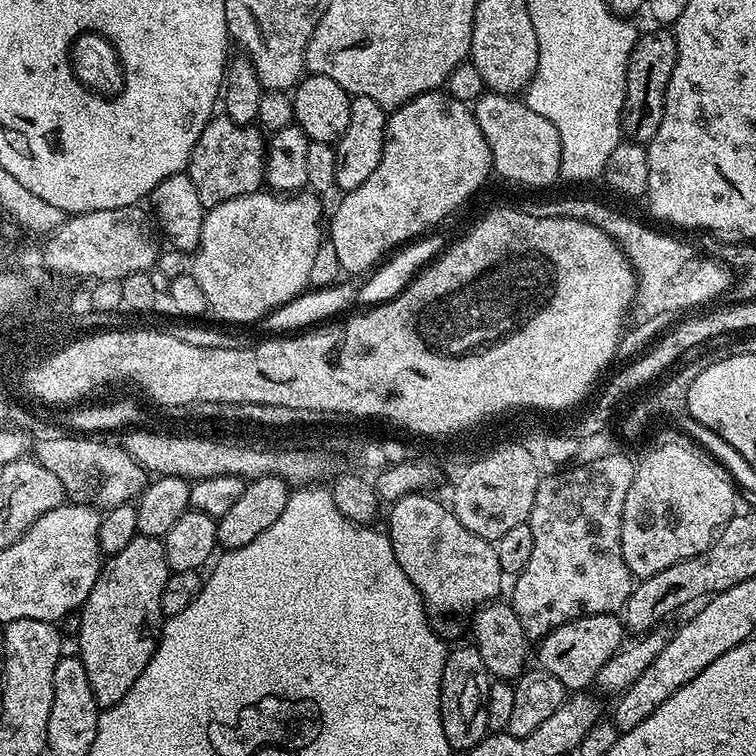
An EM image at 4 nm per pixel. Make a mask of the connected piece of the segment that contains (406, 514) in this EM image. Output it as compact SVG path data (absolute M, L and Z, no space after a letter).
M414 492L404 496L401 500L393 503L387 509L388 528L386 535L392 543L394 558L398 558L398 566L414 582L414 586L420 592L424 600L424 608L428 611L429 617L434 621L434 627L442 638L456 636L460 632L460 624L456 620L466 621L479 611L483 606L493 603L500 592L500 587L506 583L506 577L502 570L502 562L498 562L495 543L462 526L458 518L453 514L451 507L440 500L435 500L432 494L421 494Z

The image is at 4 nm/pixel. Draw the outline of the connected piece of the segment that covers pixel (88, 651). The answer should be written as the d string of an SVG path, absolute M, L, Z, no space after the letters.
M138 534L124 549L118 550L118 554L107 557L107 559L103 561L98 578L86 598L84 607L79 609L78 612L78 617L80 616L80 649L78 649L78 655L81 662L86 666L86 678L90 678L90 690L94 690L94 698L101 709L106 709L110 706L114 706L118 702L122 702L126 690L130 690L130 686L134 686L134 682L138 682L138 674L142 674L142 670L146 670L146 666L150 662L150 658L156 649L156 641L160 638L160 629L166 619L164 611L162 610L162 586L166 586L166 578L169 574L170 569L166 562L164 541L155 536L141 536Z

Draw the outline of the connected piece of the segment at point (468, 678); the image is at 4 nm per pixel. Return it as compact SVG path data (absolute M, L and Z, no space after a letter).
M453 647L449 651L440 683L440 713L442 730L446 730L446 742L450 742L453 753L467 753L469 748L478 746L478 742L489 735L487 704L492 683L477 647Z

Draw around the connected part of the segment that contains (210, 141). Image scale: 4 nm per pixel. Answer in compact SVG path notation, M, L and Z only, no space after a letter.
M216 114L202 130L188 159L186 173L193 180L193 188L205 209L209 209L227 200L261 191L265 183L265 155L266 140L259 127L238 126L227 116Z

